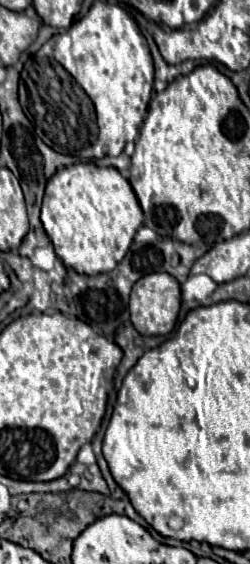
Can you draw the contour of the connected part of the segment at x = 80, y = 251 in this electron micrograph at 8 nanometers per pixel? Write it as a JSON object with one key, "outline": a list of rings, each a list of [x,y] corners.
{"outline":[[[79,162],[59,170],[47,182],[41,222],[63,264],[79,274],[95,276],[111,272],[121,262],[137,228],[143,224],[143,212],[129,182],[117,172],[117,168]]]}

